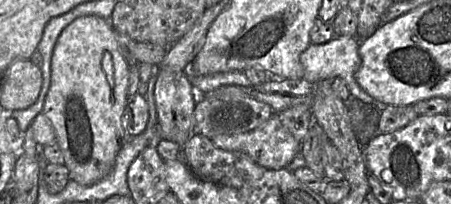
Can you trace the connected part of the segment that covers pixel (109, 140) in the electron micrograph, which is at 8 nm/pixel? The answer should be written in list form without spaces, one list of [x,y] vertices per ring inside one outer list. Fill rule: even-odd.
[[[99,16],[76,18],[62,30],[56,41],[51,58],[51,83],[42,114],[52,125],[70,179],[80,185],[89,186],[105,178],[112,171],[125,141],[134,137],[126,135],[121,120],[128,98],[129,70],[118,47],[115,31],[108,20]]]

